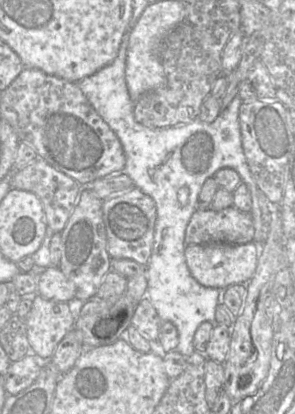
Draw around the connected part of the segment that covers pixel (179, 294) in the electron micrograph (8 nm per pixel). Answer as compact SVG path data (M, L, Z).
M125 32L123 36L122 46L115 60L77 84L95 111L119 138L126 157L122 172L156 204L154 243L145 266L148 280L146 298L150 300L162 322L175 325L179 334L176 351L189 357L195 352L194 336L198 327L203 322L217 324L215 313L218 296L225 294L227 290L202 286L191 275L186 264L185 232L192 215L198 210L198 197L204 182L221 168L234 169L240 175L241 182L249 189L251 198L258 198L262 219L267 225L270 225L273 212L279 209L279 205L273 205L259 189L247 164L239 124L242 100L238 95L211 123L198 119L182 126L152 129L135 120L135 102L129 96L125 80L130 33Z

